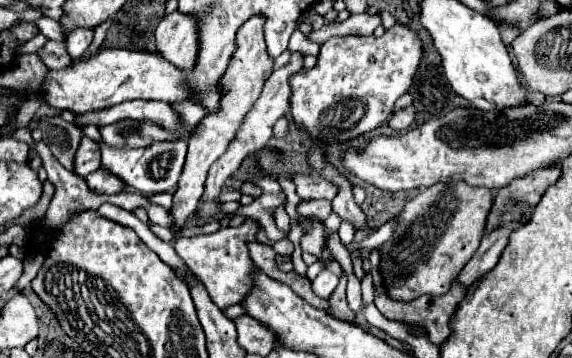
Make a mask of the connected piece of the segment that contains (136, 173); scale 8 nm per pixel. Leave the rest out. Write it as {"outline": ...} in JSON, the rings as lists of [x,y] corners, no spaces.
{"outline":[[[86,126],[86,130],[82,130],[84,136],[88,136],[90,140],[94,140],[100,146],[100,154],[102,154],[102,168],[116,176],[118,180],[122,180],[126,186],[138,190],[144,196],[152,196],[152,194],[160,194],[160,192],[168,192],[170,188],[174,188],[178,184],[182,166],[184,166],[184,158],[186,158],[186,142],[184,140],[176,140],[176,142],[156,142],[152,146],[146,148],[114,148],[102,142],[100,130],[96,126]]]}

